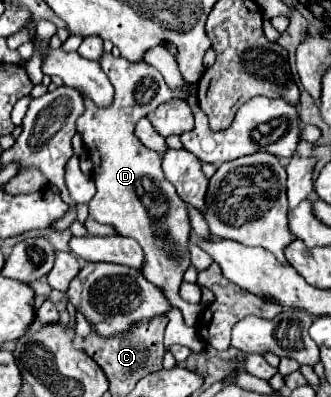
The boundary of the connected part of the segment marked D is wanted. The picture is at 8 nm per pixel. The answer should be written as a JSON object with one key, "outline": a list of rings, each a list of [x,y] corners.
{"outline":[[[104,52],[100,64],[116,90],[114,102],[110,108],[98,110],[96,106],[92,106],[92,102],[86,100],[86,110],[76,122],[78,132],[82,134],[88,154],[94,162],[92,174],[96,182],[96,196],[88,204],[90,216],[100,224],[112,224],[118,234],[130,236],[140,242],[144,250],[144,278],[162,288],[168,302],[182,310],[188,326],[198,326],[202,306],[192,306],[178,296],[182,276],[190,266],[190,222],[186,214],[186,204],[176,194],[176,188],[166,180],[160,168],[160,154],[148,150],[134,136],[136,122],[156,110],[158,104],[176,96],[186,98],[190,94],[171,90],[166,86],[162,74],[146,62],[128,62],[122,56],[114,58],[110,52]]]}

